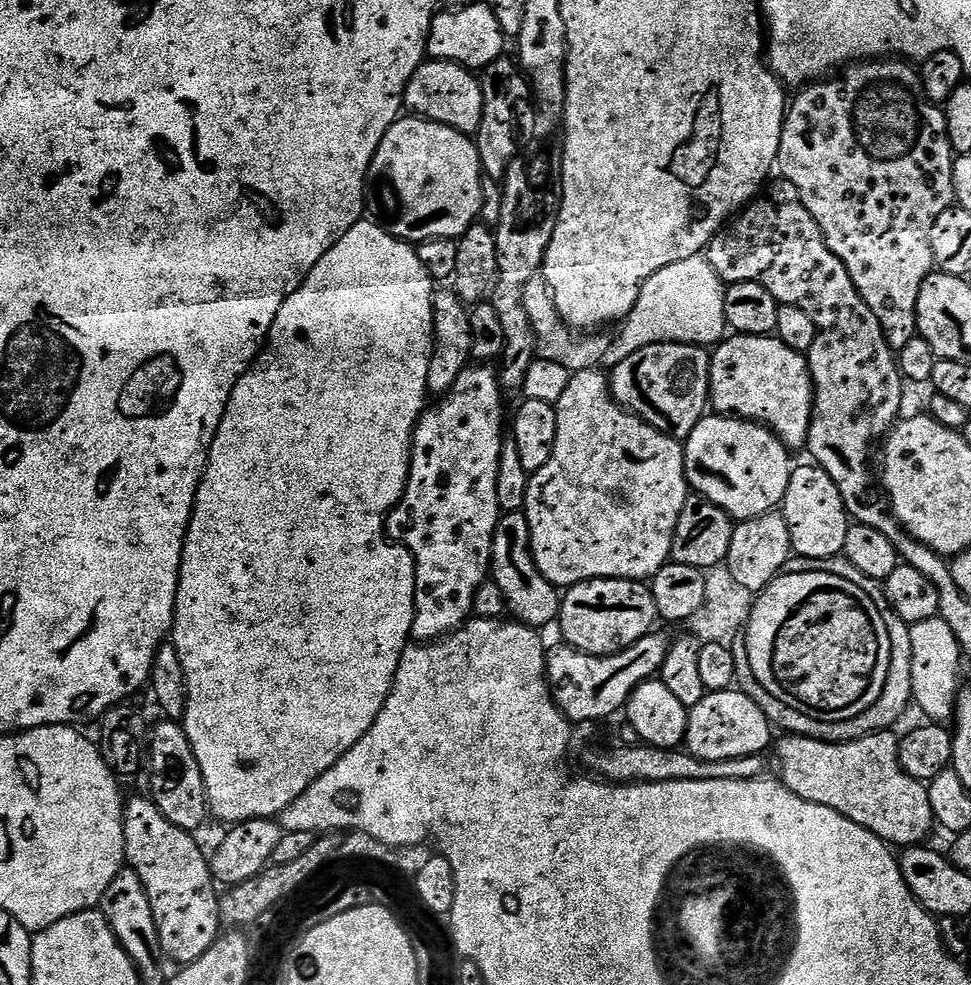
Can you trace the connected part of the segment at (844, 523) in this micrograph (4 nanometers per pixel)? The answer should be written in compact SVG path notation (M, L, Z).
M807 462L793 467L790 474L790 486L786 486L782 515L790 530L792 551L797 556L825 560L839 556L846 546L846 534L850 527L850 517L834 486L834 478L826 474L815 462Z

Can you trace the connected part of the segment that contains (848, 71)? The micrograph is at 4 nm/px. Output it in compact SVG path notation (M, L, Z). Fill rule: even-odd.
M872 58L867 62L853 62L843 69L841 76L821 79L801 87L796 97L791 97L784 114L782 138L776 155L776 168L783 179L793 184L800 191L800 201L810 210L814 222L822 230L828 249L846 266L854 286L860 297L874 310L874 318L884 331L886 342L893 350L906 346L918 335L916 330L916 311L918 310L918 294L922 290L922 282L934 271L932 247L930 246L930 230L934 230L934 222L944 211L953 207L954 194L954 153L952 143L948 141L948 118L945 109L939 104L930 104L924 99L917 69L911 63L900 58Z

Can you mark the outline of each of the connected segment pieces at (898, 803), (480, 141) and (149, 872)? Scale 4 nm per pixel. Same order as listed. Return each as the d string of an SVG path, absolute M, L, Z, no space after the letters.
M891 731L876 732L854 742L831 744L818 742L805 736L789 735L780 744L780 773L778 779L785 788L789 788L798 798L811 804L826 806L845 816L850 822L870 830L889 846L903 850L920 846L934 829L930 798L927 787L921 781L910 778L900 765L900 745Z
M508 58L496 60L482 69L478 76L482 90L482 122L474 133L474 143L480 159L480 171L487 179L503 181L510 162L518 155L516 148L516 103L529 91L523 72Z
M147 795L136 796L124 806L124 859L146 886L146 898L150 898L150 910L154 910L154 922L158 926L158 938L165 957L176 966L193 964L222 935L220 919L220 896L212 878L209 857L200 849L193 833L186 828L174 826L162 810Z

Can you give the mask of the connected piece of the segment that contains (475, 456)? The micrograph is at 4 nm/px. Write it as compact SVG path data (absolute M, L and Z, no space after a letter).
M469 366L464 369L450 390L435 401L436 405L429 407L421 415L416 423L416 428L412 431L412 461L408 467L408 481L404 487L402 498L397 502L396 507L389 511L386 517L386 535L389 540L402 545L416 563L416 593L414 594L414 606L416 607L416 617L412 623L411 639L416 642L431 642L439 640L448 635L449 632L456 631L461 624L465 623L473 615L472 603L479 588L489 579L490 565L492 563L492 543L494 542L494 530L498 519L498 509L496 506L496 491L498 490L498 462L500 461L500 451L504 448L505 437L500 436L500 431L505 431L506 416L504 420L504 400L500 387L500 377L497 369L492 366Z

